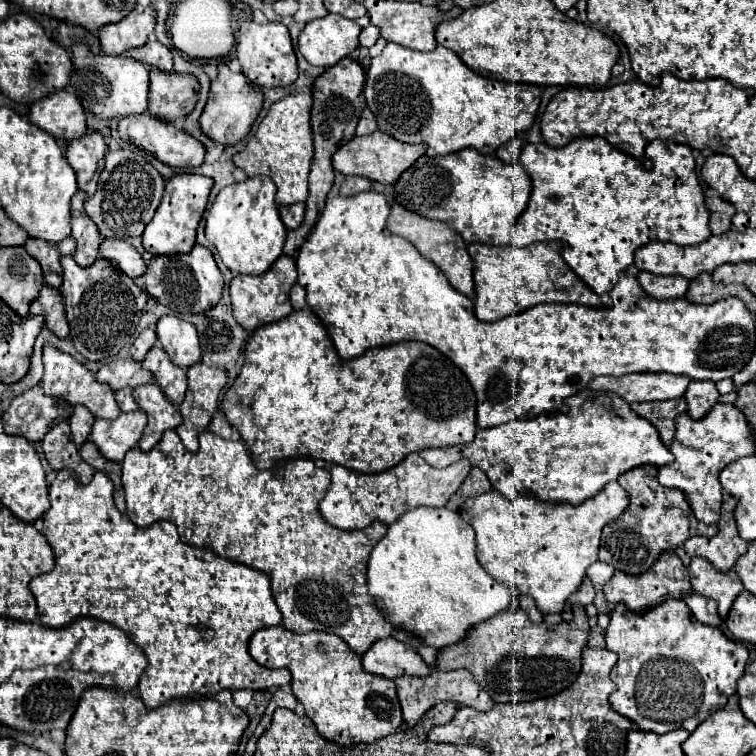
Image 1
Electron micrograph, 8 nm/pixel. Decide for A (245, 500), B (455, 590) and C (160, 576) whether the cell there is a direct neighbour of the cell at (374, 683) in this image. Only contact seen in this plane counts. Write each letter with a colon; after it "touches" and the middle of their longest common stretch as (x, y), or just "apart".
A: touches (324, 631)
B: apart
C: touches (260, 663)

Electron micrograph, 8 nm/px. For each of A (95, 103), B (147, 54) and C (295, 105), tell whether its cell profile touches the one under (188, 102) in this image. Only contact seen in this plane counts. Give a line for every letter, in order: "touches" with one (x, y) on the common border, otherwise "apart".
A: touches (148, 88)
B: touches (162, 69)
C: apart

